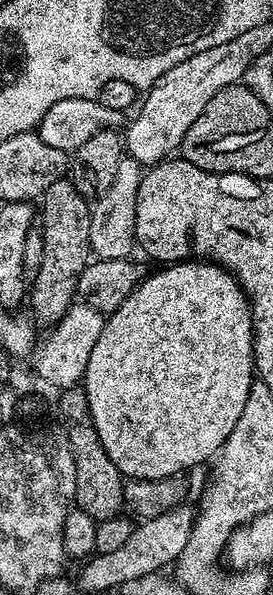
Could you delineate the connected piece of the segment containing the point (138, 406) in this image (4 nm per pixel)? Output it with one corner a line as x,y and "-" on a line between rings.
178,262
161,266
144,277
137,289
132,292
117,309
108,313
103,334
99,334
99,342
95,342
95,350
91,350
91,358
87,358
83,387
85,397
91,410
91,418
95,422
95,430
99,434
99,442
103,442
103,450
107,450
107,458
115,462
122,477
130,480
154,480
168,476
180,476
188,473
188,468
197,468
200,464
208,465
216,457
217,452
227,442
227,434
235,430
235,422
239,422
239,414
243,414
243,406
247,403
249,391
255,379
253,367
253,310
245,291
237,283
236,276
217,264
208,262

